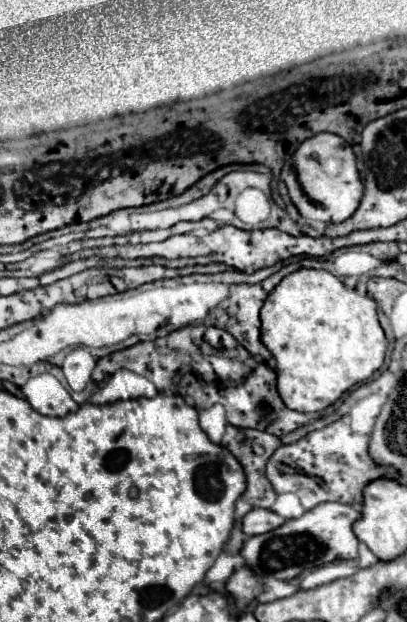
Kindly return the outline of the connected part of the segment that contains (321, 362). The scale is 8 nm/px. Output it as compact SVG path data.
M298 269L286 275L266 297L260 309L260 321L260 339L276 359L278 395L292 411L314 413L330 407L356 383L370 379L384 363L388 341L378 323L374 299L346 289L338 277L324 269Z

